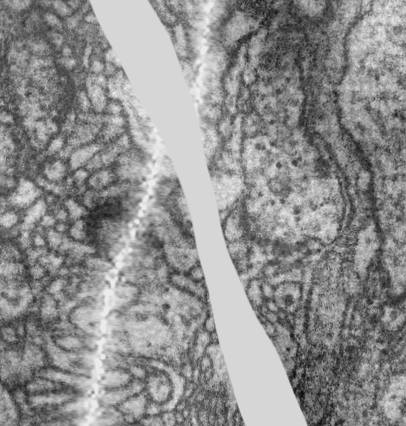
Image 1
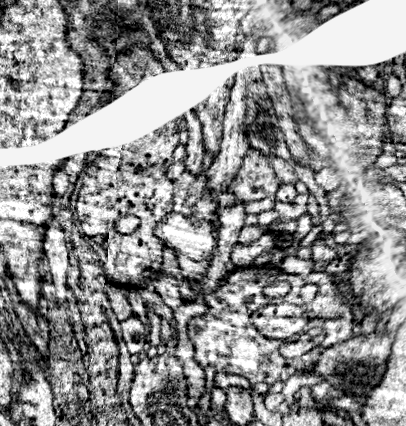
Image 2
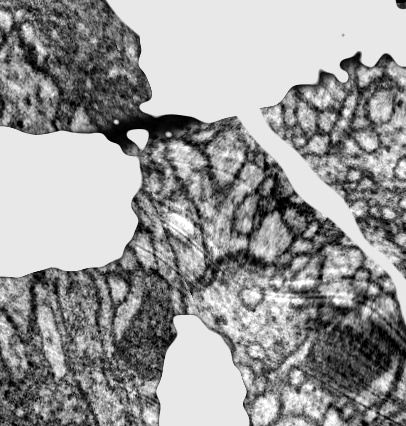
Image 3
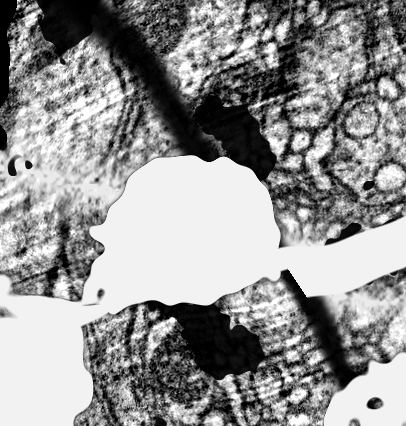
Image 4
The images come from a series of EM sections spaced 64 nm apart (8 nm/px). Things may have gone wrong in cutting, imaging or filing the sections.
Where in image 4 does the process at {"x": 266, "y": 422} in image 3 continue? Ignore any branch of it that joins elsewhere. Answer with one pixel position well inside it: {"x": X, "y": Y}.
{"x": 296, "y": 394}

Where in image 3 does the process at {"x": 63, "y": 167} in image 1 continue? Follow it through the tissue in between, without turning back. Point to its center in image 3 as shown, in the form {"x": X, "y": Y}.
{"x": 326, "y": 118}

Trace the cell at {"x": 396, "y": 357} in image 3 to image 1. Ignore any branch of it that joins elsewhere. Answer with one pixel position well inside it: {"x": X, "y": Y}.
{"x": 15, "y": 366}

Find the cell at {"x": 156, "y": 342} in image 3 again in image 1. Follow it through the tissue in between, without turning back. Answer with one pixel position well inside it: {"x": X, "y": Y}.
{"x": 213, "y": 414}

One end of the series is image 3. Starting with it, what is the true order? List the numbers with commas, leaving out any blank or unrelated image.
3, 4, 2, 1

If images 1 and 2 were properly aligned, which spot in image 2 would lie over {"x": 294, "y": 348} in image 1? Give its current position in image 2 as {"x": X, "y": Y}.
{"x": 134, "y": 389}

